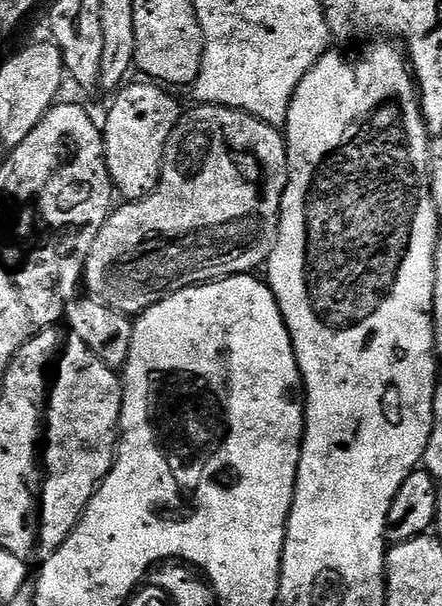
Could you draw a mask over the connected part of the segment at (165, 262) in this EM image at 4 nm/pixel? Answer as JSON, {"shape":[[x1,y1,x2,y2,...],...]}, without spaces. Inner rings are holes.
{"shape":[[197,105,194,111,184,116,173,136,169,138,169,146,165,149,165,164,161,170,161,184,141,199,125,201,110,214,109,220,99,229,99,237,95,237,95,245,85,262,83,276,84,286,90,287,90,292,101,293,104,287,109,287,113,295,125,295,124,310,129,313,140,313,151,305,166,299,168,295,179,293,188,287,196,287,199,283,213,283,217,279,225,279,228,275,247,275,256,272,257,266,264,264,277,244,277,234,281,228,281,206,285,190,289,184,289,145,284,134,281,135,276,126,263,121,255,115,248,115,245,111,218,107,216,105]]}

